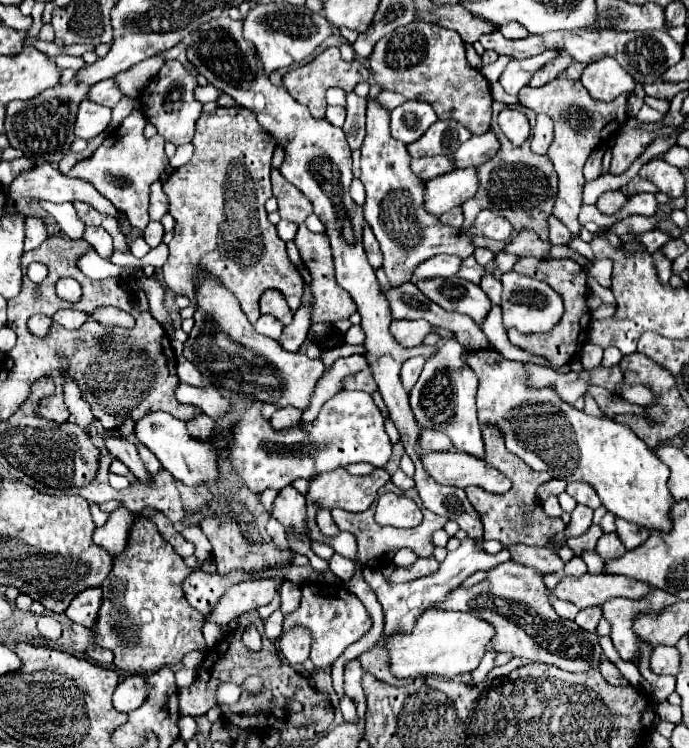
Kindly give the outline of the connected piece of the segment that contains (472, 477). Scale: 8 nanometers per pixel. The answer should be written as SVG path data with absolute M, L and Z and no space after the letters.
M425 453L421 455L423 467L425 471L441 485L451 485L451 487L481 487L487 493L505 493L511 489L511 481L505 479L505 475L497 469L493 469L491 465L487 465L483 459L479 457L469 457L469 453Z

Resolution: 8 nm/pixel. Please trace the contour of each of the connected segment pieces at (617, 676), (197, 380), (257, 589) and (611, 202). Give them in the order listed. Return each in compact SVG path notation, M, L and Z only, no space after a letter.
M603 659L603 661L599 661L599 671L601 671L601 675L609 681L609 683L613 683L615 686L623 686L626 687L629 682L627 679L619 673L619 669L615 667L615 663L611 663L609 659Z
M179 357L177 361L179 361L179 379L183 383L189 383L193 387L203 387L205 385L201 373L197 371L197 367L193 367L193 363L189 363L185 357Z
M273 579L243 581L239 585L233 585L219 599L217 607L207 617L207 621L213 621L217 625L225 625L251 609L257 609L257 607L271 603L275 593L277 593L277 581L273 581Z
M617 189L617 191L607 191L607 193L603 193L603 195L599 197L597 207L599 207L601 213L613 215L613 213L617 213L617 211L625 205L625 199L627 199L627 197L623 195L621 189Z

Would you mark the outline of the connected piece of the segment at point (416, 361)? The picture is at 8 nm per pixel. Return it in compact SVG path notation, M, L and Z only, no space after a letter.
M411 357L411 359L407 359L403 363L403 367L401 367L401 381L403 381L403 387L407 391L411 391L411 385L419 377L423 365L425 365L425 357Z

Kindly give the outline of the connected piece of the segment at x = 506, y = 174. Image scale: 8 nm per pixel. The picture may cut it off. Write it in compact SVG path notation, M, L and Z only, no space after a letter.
M493 103L493 121L491 121L491 129L495 131L495 135L501 141L501 149L497 153L495 159L491 159L489 163L477 167L479 171L479 191L475 197L471 197L469 201L463 203L463 215L465 215L465 223L463 227L469 229L477 217L477 213L481 209L495 209L499 211L503 217L507 217L511 221L511 225L515 225L515 230L511 234L511 238L507 241L493 241L493 239L483 239L483 237L475 237L473 245L475 247L483 247L491 249L495 255L501 253L505 249L505 245L516 237L521 229L531 229L535 231L541 239L549 237L549 223L547 219L553 213L553 203L557 197L557 173L553 169L553 163L549 161L547 155L535 155L530 149L530 141L515 147L499 129L497 125L497 115L505 109L505 103Z

